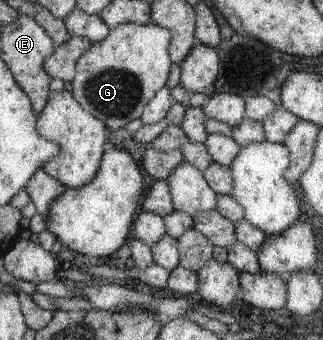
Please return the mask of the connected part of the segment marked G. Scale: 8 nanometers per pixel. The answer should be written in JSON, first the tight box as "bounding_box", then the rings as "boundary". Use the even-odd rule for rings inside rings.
{"bounding_box":[71,23,172,131],"boundary":[[[123,23],[77,59],[71,90],[79,104],[100,118],[114,131],[131,120],[140,118],[147,104],[167,84],[172,57],[169,46],[172,36],[161,25]]]}

